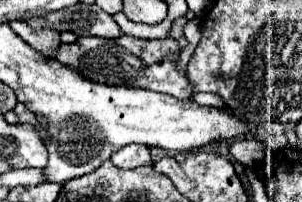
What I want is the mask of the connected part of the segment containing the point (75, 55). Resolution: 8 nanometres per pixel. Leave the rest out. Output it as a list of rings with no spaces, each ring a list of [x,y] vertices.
[[[81,36],[73,44],[63,44],[59,48],[57,60],[65,66],[79,70],[83,76],[89,76],[93,82],[103,84],[125,84],[135,88],[149,88],[155,92],[169,94],[173,98],[191,98],[193,84],[187,78],[187,72],[177,70],[177,56],[173,60],[171,54],[179,54],[179,44],[175,38],[163,40],[141,40],[133,36],[123,36],[117,40],[105,40],[95,36]]]

